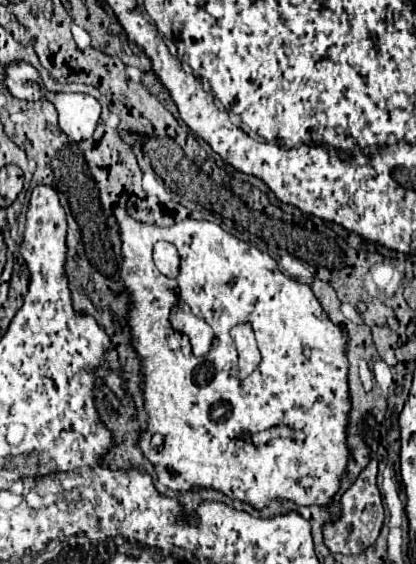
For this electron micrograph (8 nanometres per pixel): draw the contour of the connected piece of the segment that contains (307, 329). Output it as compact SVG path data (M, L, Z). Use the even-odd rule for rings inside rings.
M119 207L115 211L115 217L117 217L117 223L119 223L119 239L121 239L121 255L123 255L123 261L121 261L121 269L119 269L119 277L123 281L123 293L127 295L129 299L129 329L131 329L131 345L137 353L137 357L141 359L141 375L143 375L143 399L145 399L145 411L149 415L147 419L147 429L143 429L143 433L139 435L139 449L143 451L143 455L151 461L151 465L155 467L157 471L157 479L159 483L163 483L167 489L171 491L177 491L177 493L187 493L187 491L193 491L193 489L215 489L215 491L221 491L223 495L227 495L229 499L233 501L245 501L249 505L253 505L255 509L265 509L271 505L271 501L291 501L295 505L317 505L317 507L329 507L333 503L333 497L335 493L339 491L341 487L341 479L345 475L345 465L349 461L349 453L351 453L351 447L347 443L347 417L351 413L351 397L349 397L349 385L347 385L347 373L349 373L349 361L345 357L345 345L349 343L349 335L339 327L335 325L327 313L323 311L321 303L317 301L317 297L313 295L311 287L309 285L303 285L299 281L295 281L293 277L285 275L279 271L277 267L277 261L273 257L269 257L267 253L259 251L257 247L253 245L247 245L243 241L239 241L237 237L233 237L231 233L223 231L219 225L215 223L209 223L209 221L193 221L193 219L185 219L181 223L175 223L171 227L155 227L155 225L147 225L147 223L141 223L137 219L133 219L129 215L129 211L125 207ZM171 241L177 251L179 251L179 259L181 259L181 265L179 265L179 275L175 279L169 279L165 275L159 273L159 269L155 267L153 259L151 259L151 251L156 242ZM231 277L237 277L237 285L231 287L229 285L229 279ZM173 301L185 301L185 305L191 307L193 315L201 317L203 321L207 321L217 339L213 341L211 345L211 351L209 355L205 357L195 357L193 351L191 351L191 345L189 345L189 339L187 337L181 337L181 333L177 333L177 329L173 329L173 325L169 325L169 317L171 317L171 309L173 309ZM239 323L251 323L253 325L253 331L255 331L255 337L257 337L257 343L259 343L259 349L261 349L261 355L263 355L263 361L261 365L255 369L255 373L251 373L245 381L239 381L237 379L237 349L233 345L233 339L229 335L229 331L239 325ZM305 349L311 351L309 357L305 357ZM267 427L289 427L301 430L305 433L305 441L298 441L294 438L290 439L271 439L267 445L263 445L261 449L253 445L251 437L245 437L245 439L237 439L239 433L247 431L247 433L255 433L255 431L263 431ZM159 431L163 435L163 443L159 445L159 449L153 449L151 447L151 437L149 433L155 433Z

